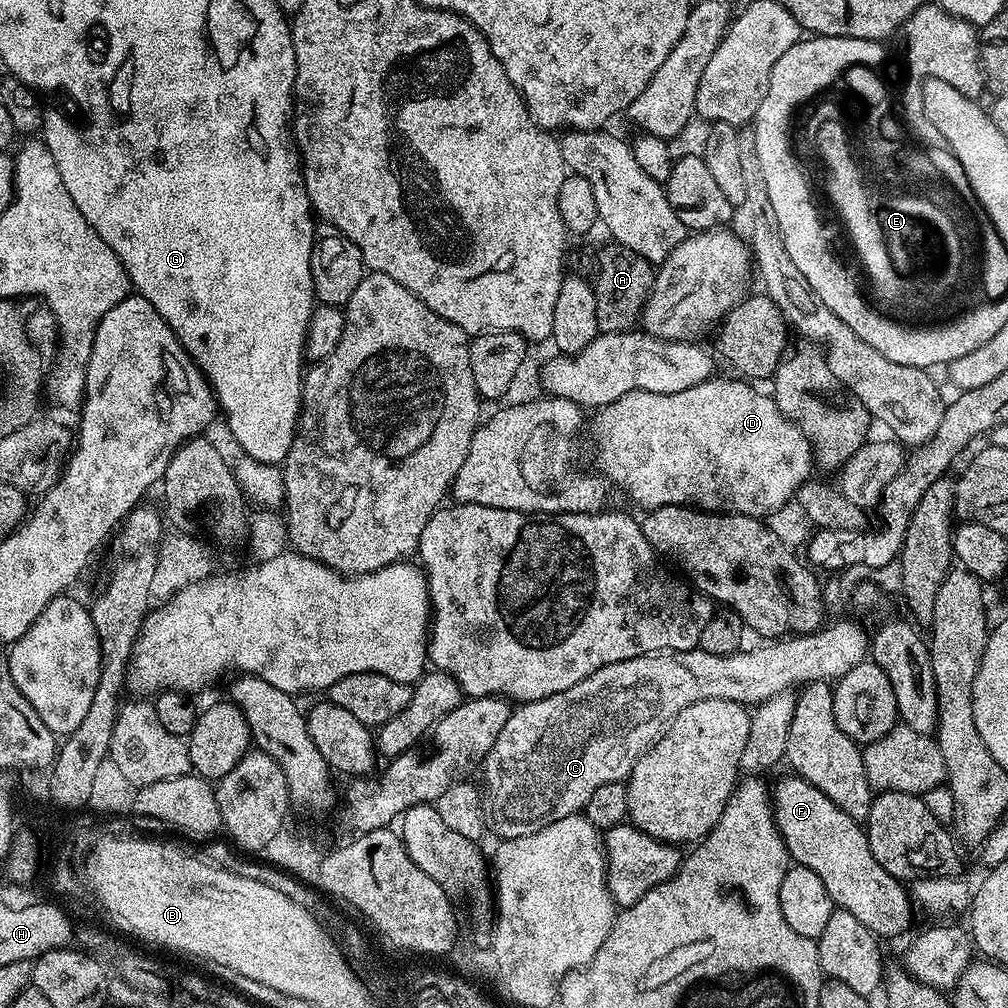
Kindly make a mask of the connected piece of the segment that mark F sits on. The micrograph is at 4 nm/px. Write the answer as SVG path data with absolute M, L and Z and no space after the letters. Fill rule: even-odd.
M787 774L771 789L772 817L780 831L789 857L814 870L826 886L835 907L846 910L878 938L900 936L912 924L914 901L909 889L892 877L874 858L861 821L850 818L846 810L834 806L822 790L810 786L801 776Z

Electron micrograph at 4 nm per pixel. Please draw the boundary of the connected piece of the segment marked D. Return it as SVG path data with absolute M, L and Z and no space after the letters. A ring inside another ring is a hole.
M713 378L703 380L688 390L678 390L674 394L654 394L653 392L631 392L614 402L605 404L595 413L596 421L592 424L592 436L596 439L596 460L600 463L599 471L609 485L621 488L640 510L661 508L667 504L682 504L699 506L705 512L735 512L738 516L754 516L767 518L778 510L784 503L793 499L799 487L813 475L814 453L812 444L804 431L794 421L786 419L782 410L773 402L771 395L759 392L759 387L753 386L747 379L719 380Z

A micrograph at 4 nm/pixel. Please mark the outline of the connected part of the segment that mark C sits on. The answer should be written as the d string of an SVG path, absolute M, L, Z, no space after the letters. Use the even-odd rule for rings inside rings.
M840 620L837 624L821 627L815 632L806 633L805 636L789 636L787 638L776 638L771 642L764 642L761 648L752 648L741 650L730 654L729 656L719 656L718 654L706 654L695 647L690 652L669 652L667 650L657 652L650 656L639 656L638 658L630 658L622 662L614 662L599 668L594 674L590 674L590 678L586 678L582 682L578 682L574 686L570 686L570 690L562 690L550 694L541 700L529 700L521 703L519 706L513 707L512 713L508 716L506 726L502 726L502 730L498 734L498 738L494 742L494 746L490 746L490 750L486 754L482 765L484 771L484 786L482 785L482 799L484 818L489 829L492 828L497 832L500 840L513 840L519 836L526 834L534 834L538 830L542 830L546 826L550 826L550 822L558 822L558 818L566 818L583 813L586 802L590 802L594 790L598 790L598 786L606 786L606 782L624 782L632 773L632 767L638 762L641 754L648 751L655 744L657 738L665 732L668 725L671 724L674 717L682 710L686 710L686 706L690 706L694 702L702 702L703 700L733 700L745 706L755 706L764 700L774 698L778 694L795 689L797 686L811 684L813 682L833 682L839 676L844 676L847 672L852 672L859 666L863 660L867 661L870 656L870 636L860 624L855 624L852 620Z

